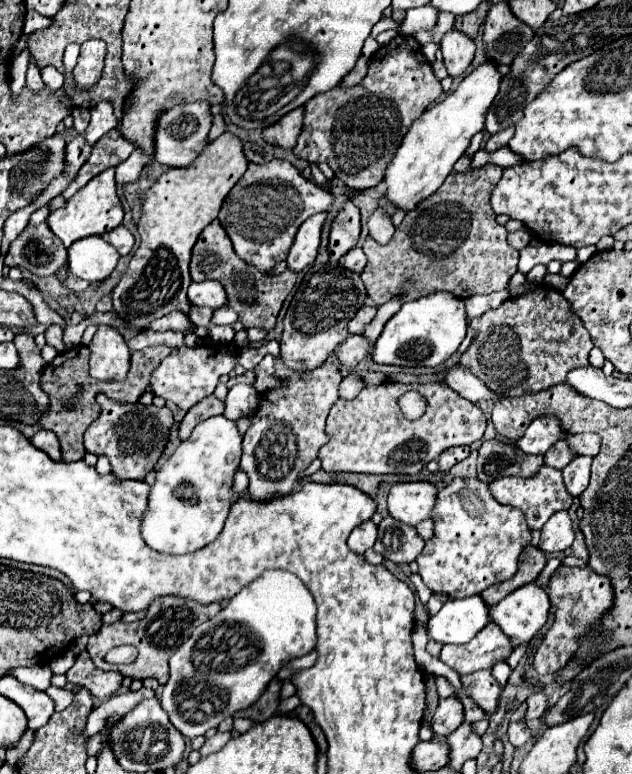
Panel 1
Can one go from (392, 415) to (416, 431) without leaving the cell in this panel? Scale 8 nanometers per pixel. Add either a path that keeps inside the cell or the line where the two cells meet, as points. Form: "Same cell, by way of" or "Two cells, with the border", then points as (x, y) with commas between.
Same cell, by way of (414, 426)

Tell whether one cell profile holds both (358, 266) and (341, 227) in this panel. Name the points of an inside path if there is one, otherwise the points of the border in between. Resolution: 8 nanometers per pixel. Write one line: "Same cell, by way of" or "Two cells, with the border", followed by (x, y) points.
Two cells, with the border (338, 264), (339, 261), (350, 250), (352, 250), (352, 248), (356, 247)

